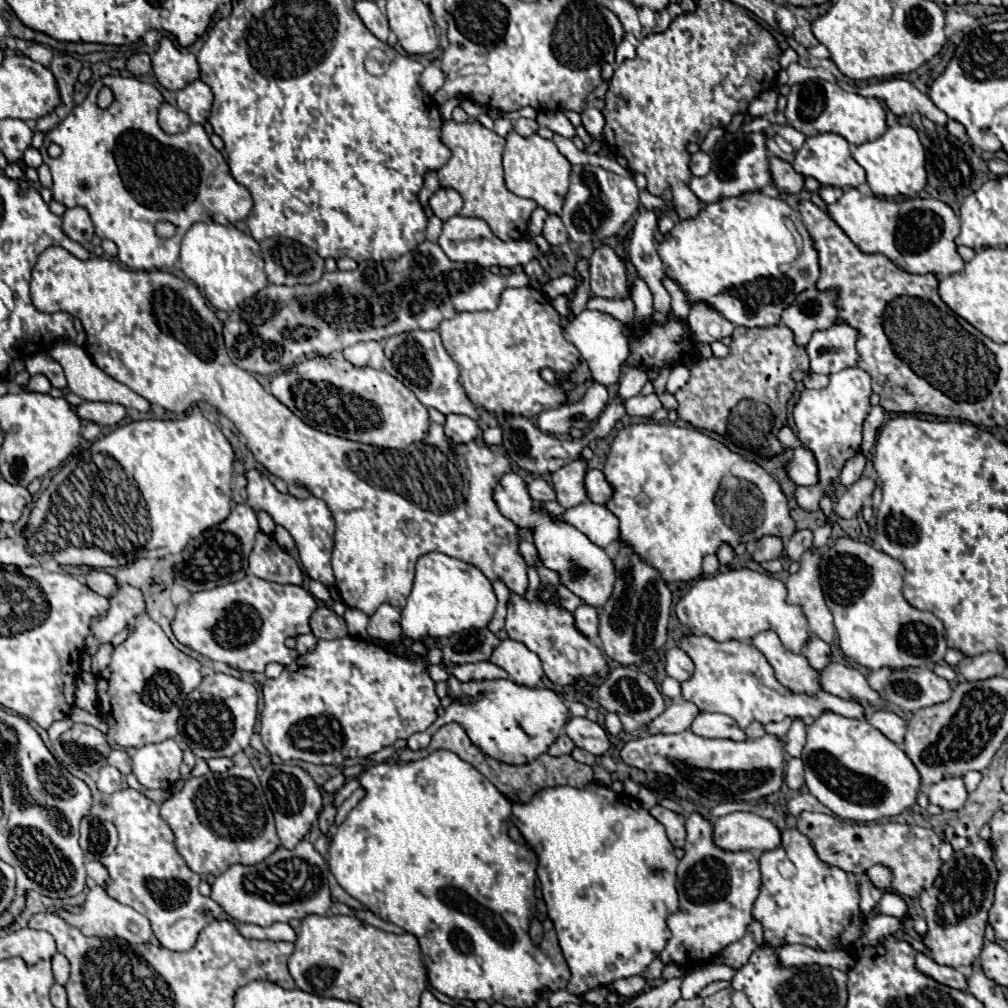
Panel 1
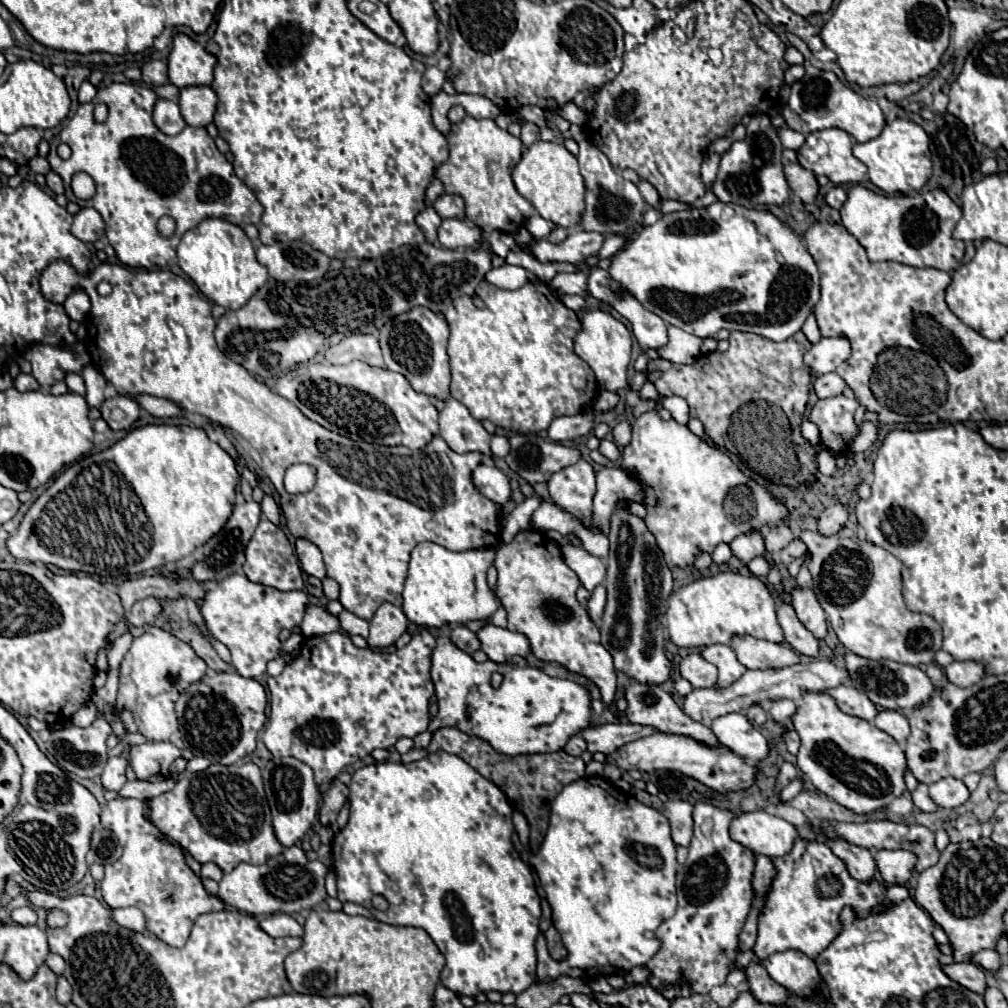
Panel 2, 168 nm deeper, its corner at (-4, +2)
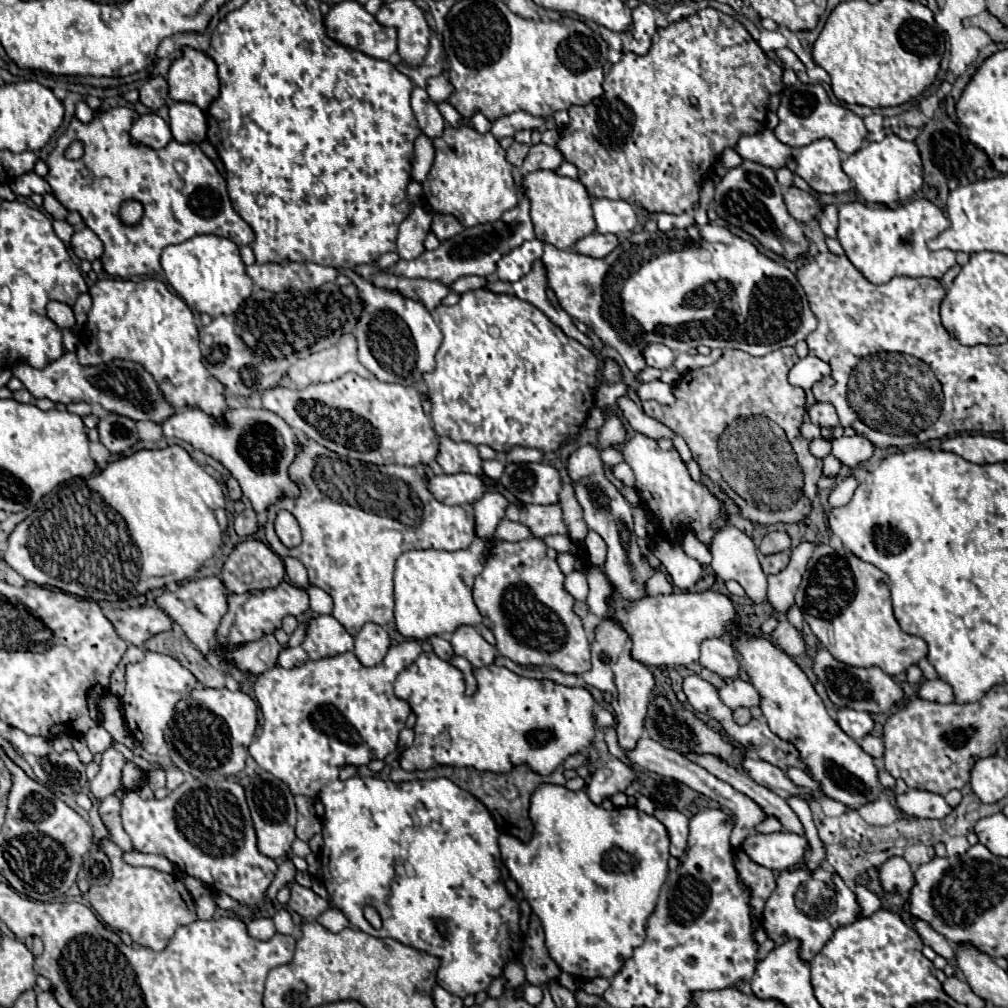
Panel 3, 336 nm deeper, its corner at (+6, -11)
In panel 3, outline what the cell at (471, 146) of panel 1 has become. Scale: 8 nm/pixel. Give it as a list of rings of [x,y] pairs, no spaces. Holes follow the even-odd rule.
[[[446,126],[444,134],[434,138],[436,158],[422,182],[424,198],[438,214],[452,214],[464,228],[496,222],[506,210],[518,204],[518,192],[506,150],[498,144],[492,132],[478,134],[470,126]]]

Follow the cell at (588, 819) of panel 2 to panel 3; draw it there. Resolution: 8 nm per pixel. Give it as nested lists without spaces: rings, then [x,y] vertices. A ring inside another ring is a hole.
[[[554,784],[536,788],[530,804],[530,818],[534,822],[532,840],[522,844],[514,836],[500,836],[500,852],[512,878],[542,922],[550,958],[576,982],[592,978],[612,980],[614,974],[622,970],[622,962],[646,940],[646,922],[656,910],[660,888],[668,876],[670,840],[666,828],[654,816],[638,808],[604,810],[602,806],[594,806],[584,790],[572,792]]]

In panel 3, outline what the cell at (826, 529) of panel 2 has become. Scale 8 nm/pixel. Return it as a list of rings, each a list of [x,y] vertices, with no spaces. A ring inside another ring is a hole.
[[[802,542],[792,550],[790,564],[776,576],[768,576],[768,602],[778,610],[786,612],[794,604],[794,592],[802,582],[810,554],[816,550],[816,542]]]

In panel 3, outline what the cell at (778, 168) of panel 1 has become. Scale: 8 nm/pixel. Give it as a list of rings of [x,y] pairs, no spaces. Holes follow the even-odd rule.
[[[790,186],[790,188],[784,190],[784,202],[788,206],[790,216],[796,218],[798,222],[814,220],[814,216],[816,216],[816,200],[808,192],[804,192],[804,190],[796,188],[796,186]]]

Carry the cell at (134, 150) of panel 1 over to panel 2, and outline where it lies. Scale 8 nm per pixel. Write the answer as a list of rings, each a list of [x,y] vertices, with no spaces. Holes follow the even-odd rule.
[[[114,83],[110,87],[100,87],[96,97],[90,103],[80,105],[74,117],[68,121],[68,125],[60,131],[60,135],[56,135],[50,141],[50,155],[48,155],[48,163],[52,171],[64,179],[66,199],[78,203],[80,207],[94,207],[106,223],[106,237],[114,247],[118,259],[124,265],[136,267],[136,269],[166,267],[168,261],[176,257],[176,247],[182,235],[194,229],[206,217],[228,219],[238,227],[258,225],[262,217],[260,201],[246,187],[246,183],[234,175],[232,165],[216,149],[214,139],[206,133],[204,127],[186,127],[180,135],[174,135],[174,137],[168,137],[160,133],[160,129],[156,129],[152,121],[152,109],[156,101],[158,101],[156,93],[150,87],[144,87],[138,83]],[[98,103],[104,103],[108,107],[108,119],[104,123],[96,123],[92,117],[94,105]],[[60,143],[68,143],[72,149],[72,155],[66,161],[60,159],[56,153],[56,147]],[[76,173],[88,173],[94,179],[96,193],[92,199],[82,201],[74,197],[70,189],[70,181],[72,181],[72,175]],[[164,215],[170,215],[176,221],[176,231],[170,237],[162,237],[156,227],[158,219]]]

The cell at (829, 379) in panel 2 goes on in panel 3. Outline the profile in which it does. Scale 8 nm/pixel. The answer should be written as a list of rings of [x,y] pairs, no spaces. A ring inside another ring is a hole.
[[[814,402],[814,404],[808,408],[808,414],[810,414],[812,424],[828,426],[828,428],[838,426],[838,416],[836,416],[834,406],[830,406],[830,402]]]

